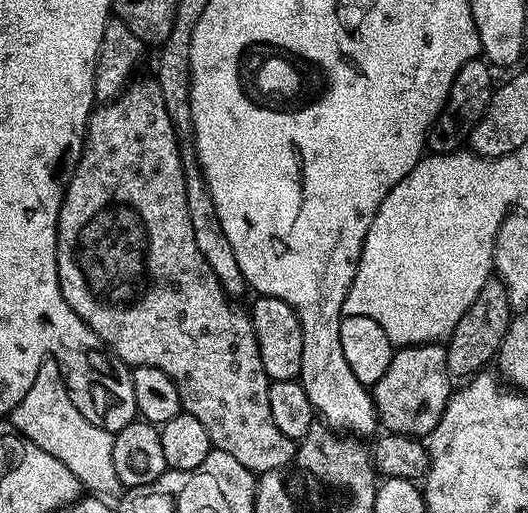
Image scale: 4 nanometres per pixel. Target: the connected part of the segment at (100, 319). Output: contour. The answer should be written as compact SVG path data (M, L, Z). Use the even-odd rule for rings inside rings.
M155 79L149 81L134 80L132 84L126 88L120 97L113 101L106 101L98 104L93 112L89 115L89 126L85 129L85 146L81 152L79 163L75 167L75 171L71 175L68 185L65 186L65 198L61 204L59 211L59 219L57 220L57 274L59 275L59 287L63 291L63 299L71 307L71 311L75 311L75 315L79 315L79 319L83 319L83 323L87 323L91 327L91 331L95 331L95 335L99 335L99 339L104 343L105 348L117 358L118 361L130 366L146 365L147 367L159 367L159 371L163 371L163 375L167 375L167 379L171 379L171 383L175 383L175 391L179 391L179 399L184 412L195 415L195 419L199 419L199 423L203 423L203 427L207 427L207 435L211 439L214 449L222 449L231 455L235 455L235 459L239 459L239 463L243 463L243 467L247 467L254 475L260 475L276 469L284 470L284 465L294 460L295 457L295 441L294 438L283 435L283 431L279 431L279 427L275 427L275 419L271 419L271 403L269 402L269 386L271 384L267 371L263 371L263 359L259 359L259 343L255 339L255 331L253 330L253 318L248 312L245 313L241 309L236 309L234 302L225 294L223 287L219 283L219 279L215 277L215 271L211 271L211 267L207 265L207 259L203 259L203 255L199 252L199 246L195 243L195 231L191 231L191 218L187 215L187 191L185 190L185 180L183 179L183 167L181 166L181 152L177 146L177 132L171 123L171 115L167 115L167 103L163 103L163 91L159 91L159 83Z

